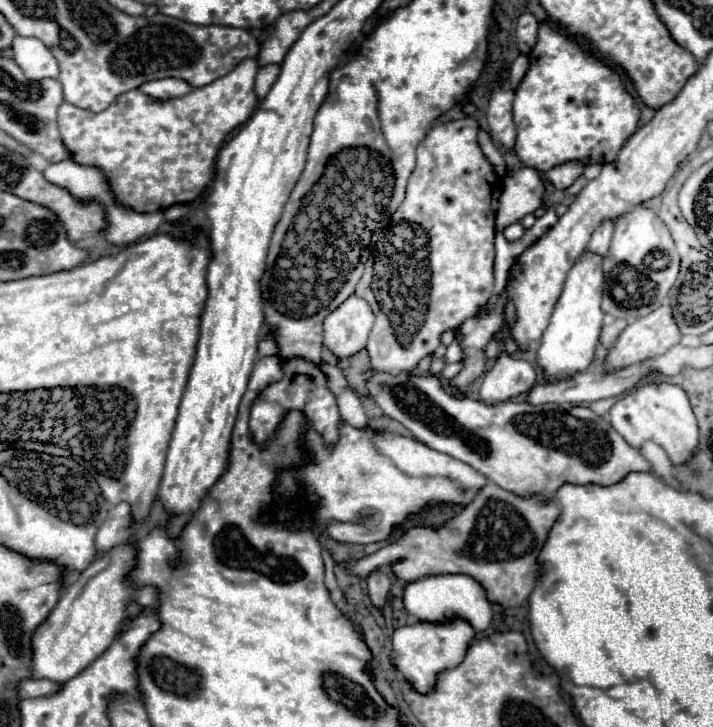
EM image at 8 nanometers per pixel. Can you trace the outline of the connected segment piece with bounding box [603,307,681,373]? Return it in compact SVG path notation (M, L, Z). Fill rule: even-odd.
M659 307L659 309L651 311L649 315L637 319L635 323L625 327L625 331L619 335L617 343L613 345L613 349L609 349L607 357L603 359L603 371L611 373L611 371L617 371L617 369L625 369L627 365L633 365L633 363L663 355L665 351L669 351L679 341L681 341L681 333L679 333L679 329L677 329L677 325L673 321L671 307Z

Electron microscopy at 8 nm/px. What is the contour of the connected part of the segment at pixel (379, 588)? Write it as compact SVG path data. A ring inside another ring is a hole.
M373 571L367 577L367 585L369 585L369 597L371 597L373 605L377 609L385 609L385 605L387 605L387 593L389 593L389 587L391 587L389 577L383 571Z

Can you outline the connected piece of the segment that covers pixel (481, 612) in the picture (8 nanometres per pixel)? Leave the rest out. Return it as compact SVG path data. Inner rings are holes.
M433 575L409 583L405 587L403 603L407 613L415 615L421 621L441 623L451 617L463 617L471 623L471 627L489 627L493 619L493 609L485 595L485 589L475 579L469 579L469 575Z

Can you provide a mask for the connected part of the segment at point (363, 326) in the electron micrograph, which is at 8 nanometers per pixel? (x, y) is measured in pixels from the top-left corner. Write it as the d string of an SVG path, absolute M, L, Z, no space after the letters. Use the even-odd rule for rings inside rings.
M351 295L325 319L323 345L337 357L353 357L365 349L371 327L373 313L369 311L369 305Z

